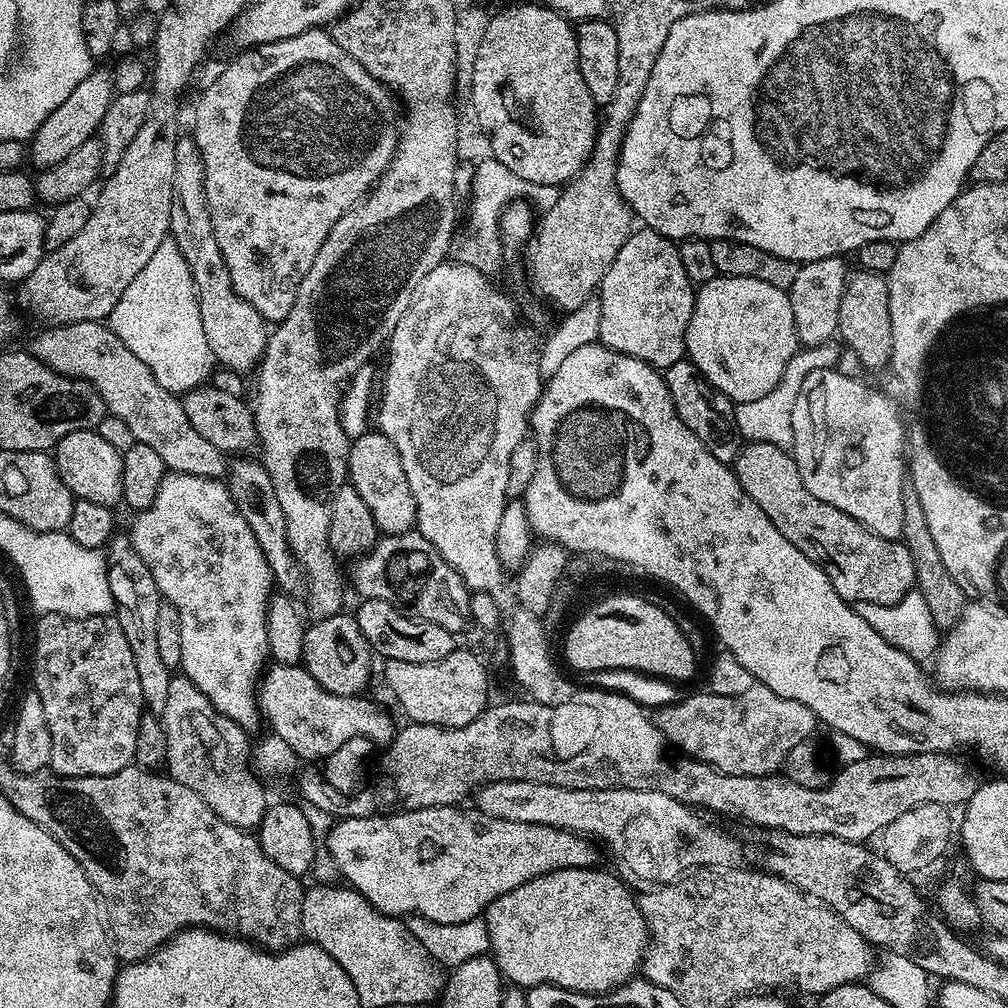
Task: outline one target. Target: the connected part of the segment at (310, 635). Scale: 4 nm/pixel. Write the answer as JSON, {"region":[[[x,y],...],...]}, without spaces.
{"region":[[[340,611],[337,616],[309,623],[304,629],[302,642],[302,667],[309,672],[330,694],[360,696],[372,676],[372,647],[366,642],[362,630],[358,630],[355,615]]]}

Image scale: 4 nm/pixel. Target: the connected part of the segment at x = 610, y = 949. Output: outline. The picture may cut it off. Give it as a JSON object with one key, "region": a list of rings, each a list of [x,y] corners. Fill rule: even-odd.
{"region":[[[593,866],[559,868],[502,894],[482,916],[489,928],[490,955],[500,967],[501,977],[521,990],[553,984],[575,992],[603,994],[621,988],[641,971],[648,946],[648,927],[631,890],[615,871],[603,872],[600,866]]]}

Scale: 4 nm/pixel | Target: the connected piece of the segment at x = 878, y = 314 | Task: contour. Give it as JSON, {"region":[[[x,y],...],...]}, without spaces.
{"region":[[[853,271],[849,275],[846,290],[840,295],[838,306],[838,336],[843,347],[858,354],[865,369],[880,368],[883,364],[885,367],[892,358],[891,325],[887,279],[873,272]]]}

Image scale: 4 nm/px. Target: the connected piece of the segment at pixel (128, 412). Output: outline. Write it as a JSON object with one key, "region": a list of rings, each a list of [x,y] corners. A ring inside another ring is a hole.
{"region":[[[87,320],[48,326],[45,329],[45,332],[40,332],[33,338],[30,345],[32,355],[39,358],[46,367],[53,368],[59,376],[89,380],[98,390],[98,394],[102,394],[104,405],[108,407],[109,413],[122,418],[122,422],[130,426],[130,434],[134,434],[136,443],[145,444],[154,449],[162,457],[165,469],[182,474],[198,474],[211,480],[225,475],[225,453],[220,452],[218,446],[206,442],[206,438],[202,438],[202,434],[198,434],[198,430],[190,426],[190,418],[186,418],[181,397],[175,392],[166,390],[166,386],[162,386],[158,378],[154,378],[150,366],[146,366],[142,358],[137,358],[130,351],[130,346],[126,346],[126,342],[122,342],[122,338],[118,338],[118,334],[114,334],[107,323]]]}

